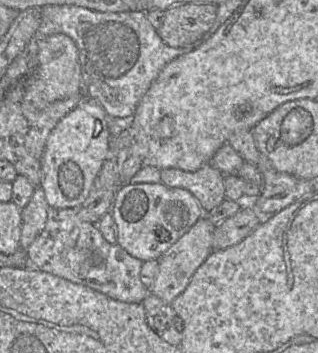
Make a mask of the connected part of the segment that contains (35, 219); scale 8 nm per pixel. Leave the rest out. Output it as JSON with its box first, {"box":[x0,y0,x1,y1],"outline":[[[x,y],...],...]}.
{"box":[20,187,48,250],"outline":[[[36,187],[30,201],[21,209],[20,248],[27,250],[30,244],[41,234],[46,225],[47,213],[48,203],[44,190],[41,187]]]}

